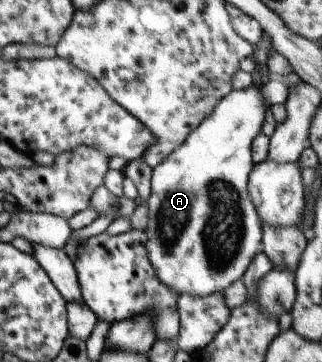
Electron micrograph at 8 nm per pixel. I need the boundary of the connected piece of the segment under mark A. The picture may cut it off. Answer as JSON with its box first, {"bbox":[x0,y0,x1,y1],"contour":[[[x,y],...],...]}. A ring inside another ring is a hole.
{"bbox":[145,86,269,296],"contour":[[[248,86],[246,90],[232,90],[218,103],[218,106],[214,109],[212,114],[209,114],[199,125],[195,128],[190,136],[179,146],[166,160],[163,160],[153,168],[153,175],[151,178],[151,193],[148,197],[147,203],[148,212],[148,225],[146,226],[146,234],[148,234],[148,244],[145,246],[148,248],[148,258],[150,258],[150,264],[156,272],[156,278],[170,290],[174,290],[176,294],[190,294],[190,296],[210,296],[210,294],[216,294],[216,292],[224,293],[224,290],[228,288],[235,280],[242,279],[250,262],[254,260],[254,256],[261,251],[262,239],[263,239],[263,226],[260,222],[260,216],[252,204],[252,198],[248,194],[248,176],[252,172],[252,168],[255,162],[252,160],[251,146],[254,142],[254,138],[258,134],[262,133],[262,124],[266,120],[266,113],[269,111],[266,106],[268,102],[262,96],[263,86]]]}

